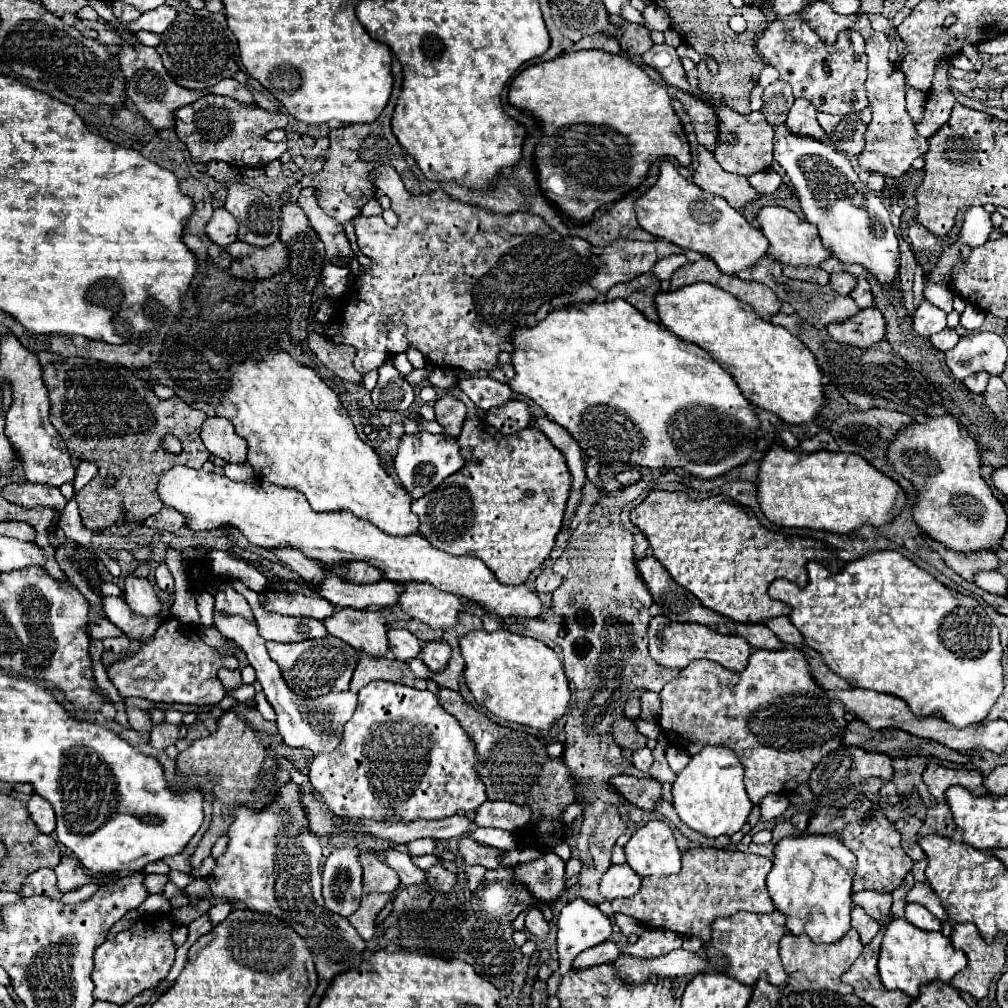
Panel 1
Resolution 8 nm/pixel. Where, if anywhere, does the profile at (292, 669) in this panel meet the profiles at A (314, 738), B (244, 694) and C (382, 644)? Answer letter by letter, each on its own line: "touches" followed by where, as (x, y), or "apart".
A: touches (291, 688)
B: apart
C: touches (345, 642)

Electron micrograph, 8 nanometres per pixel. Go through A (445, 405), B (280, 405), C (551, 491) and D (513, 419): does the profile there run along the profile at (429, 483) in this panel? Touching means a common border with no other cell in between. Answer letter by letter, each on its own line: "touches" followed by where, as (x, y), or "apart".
A: touches (447, 437)
B: touches (407, 490)
C: touches (449, 475)
D: apart

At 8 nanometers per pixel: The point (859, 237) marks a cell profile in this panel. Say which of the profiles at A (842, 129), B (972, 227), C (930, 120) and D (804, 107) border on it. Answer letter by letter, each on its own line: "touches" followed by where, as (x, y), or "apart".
A: touches (839, 151)
B: apart
C: apart
D: touches (801, 134)

